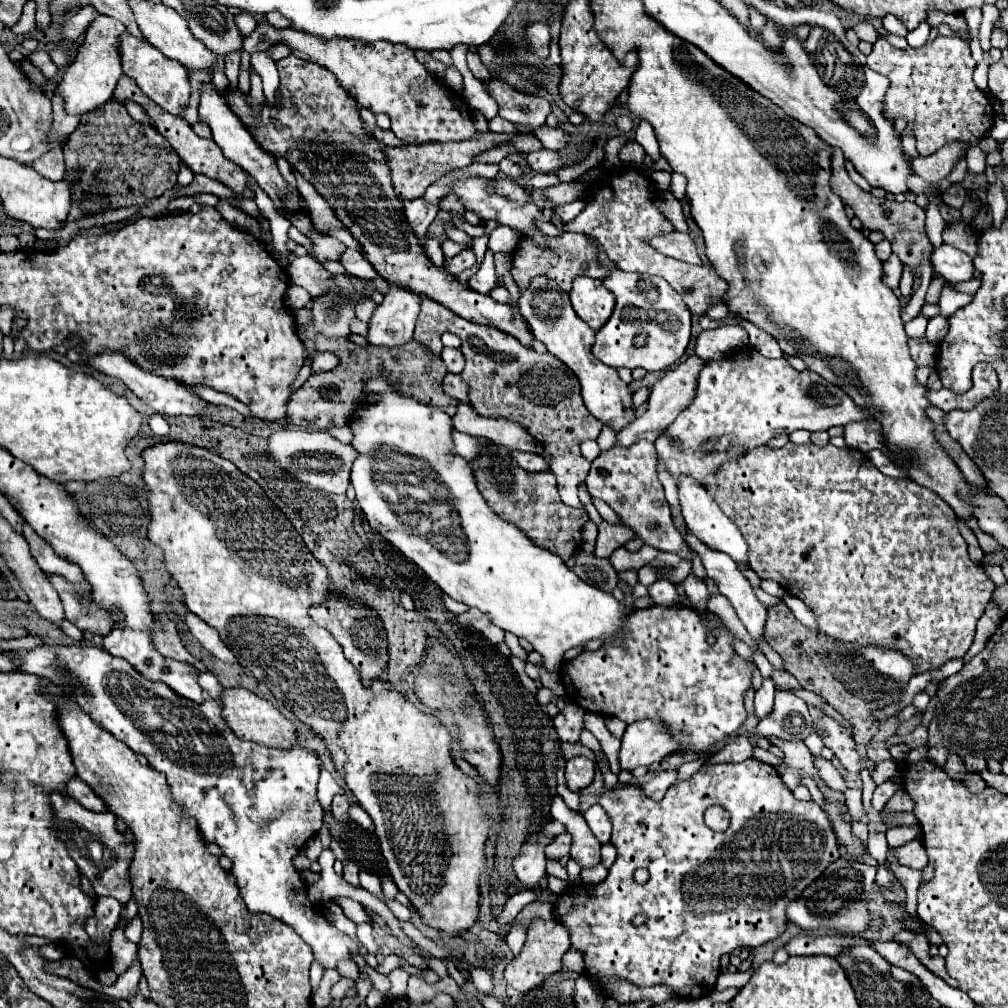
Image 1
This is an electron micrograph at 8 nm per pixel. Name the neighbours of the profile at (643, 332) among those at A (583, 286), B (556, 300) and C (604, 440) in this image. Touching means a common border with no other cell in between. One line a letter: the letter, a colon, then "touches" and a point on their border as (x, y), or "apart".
A: touches (614, 303)
B: touches (597, 357)
C: apart

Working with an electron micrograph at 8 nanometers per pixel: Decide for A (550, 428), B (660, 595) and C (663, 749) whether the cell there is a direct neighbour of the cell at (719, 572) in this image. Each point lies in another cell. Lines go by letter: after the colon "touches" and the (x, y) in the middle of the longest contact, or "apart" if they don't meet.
A: apart
B: apart
C: apart

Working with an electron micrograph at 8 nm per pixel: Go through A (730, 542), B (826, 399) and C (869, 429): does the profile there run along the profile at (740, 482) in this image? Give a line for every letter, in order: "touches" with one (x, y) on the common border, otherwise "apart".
A: touches (731, 520)
B: touches (733, 460)
C: touches (857, 449)

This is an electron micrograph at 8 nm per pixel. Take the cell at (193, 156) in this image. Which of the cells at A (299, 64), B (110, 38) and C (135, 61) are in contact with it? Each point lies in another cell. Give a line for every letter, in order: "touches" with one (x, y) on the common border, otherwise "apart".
A: apart
B: touches (115, 85)
C: touches (149, 96)

